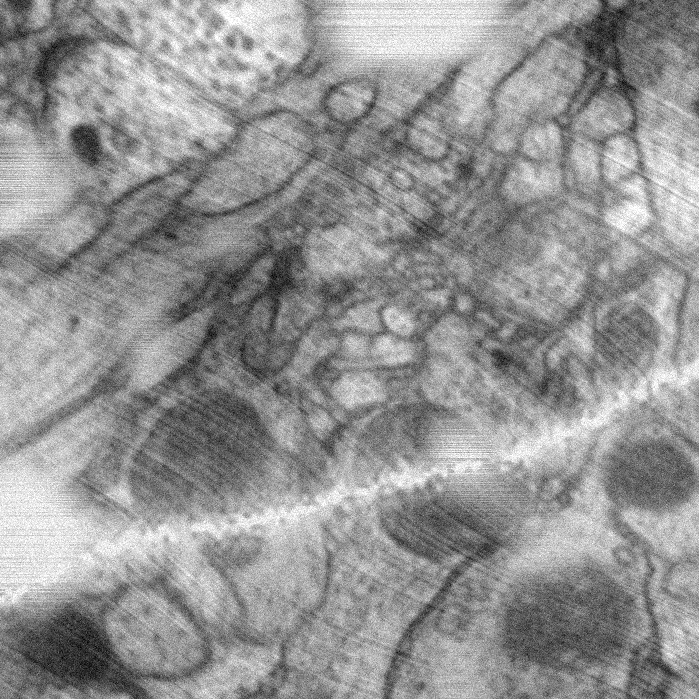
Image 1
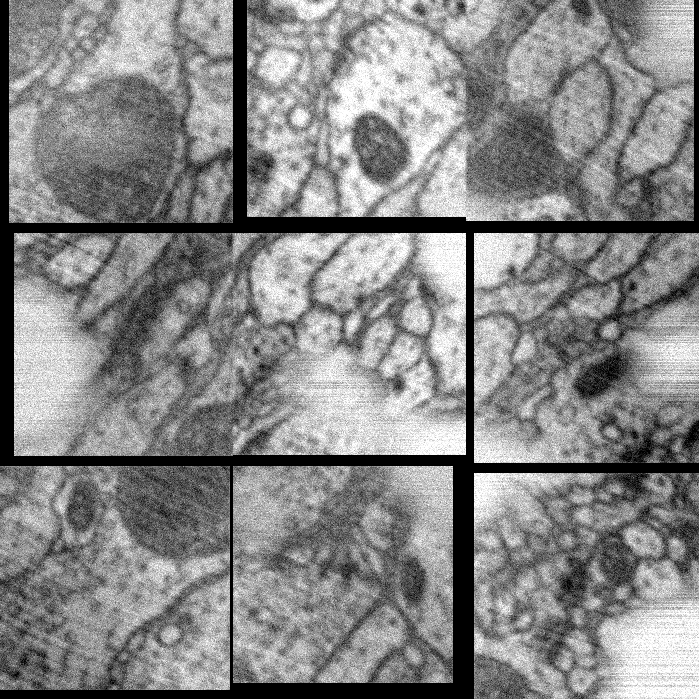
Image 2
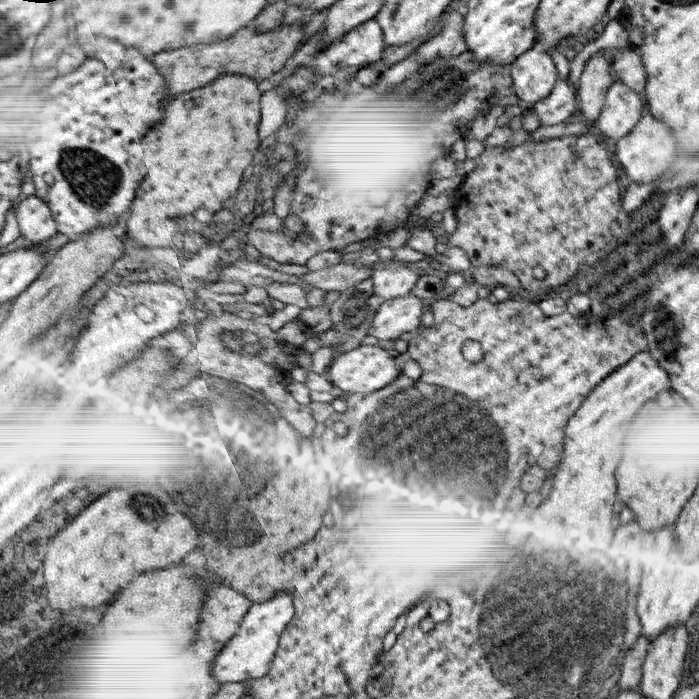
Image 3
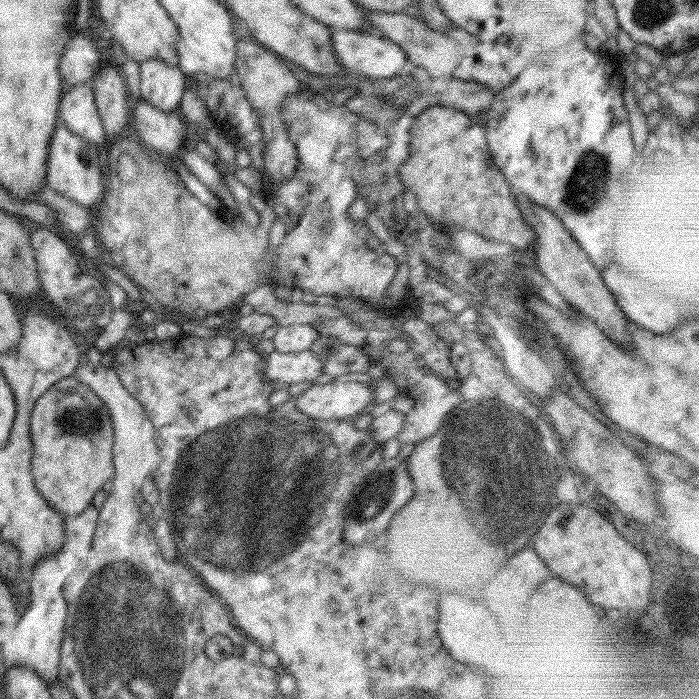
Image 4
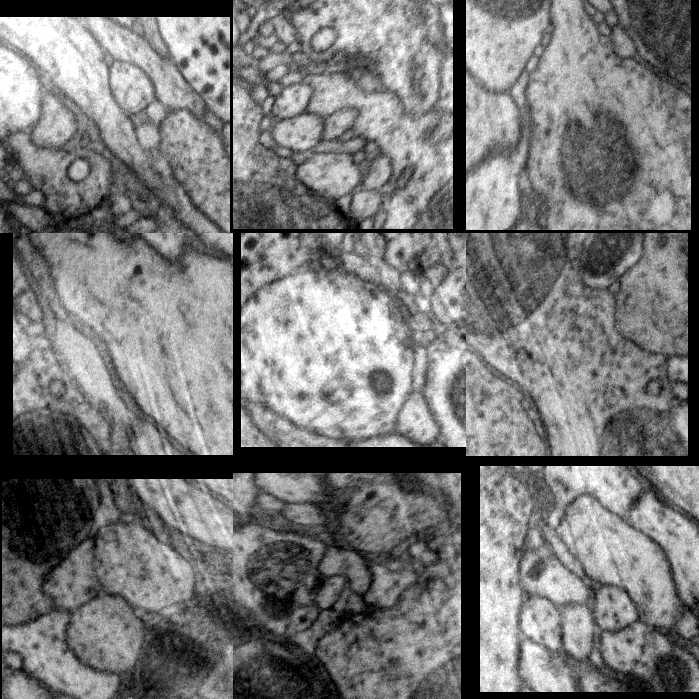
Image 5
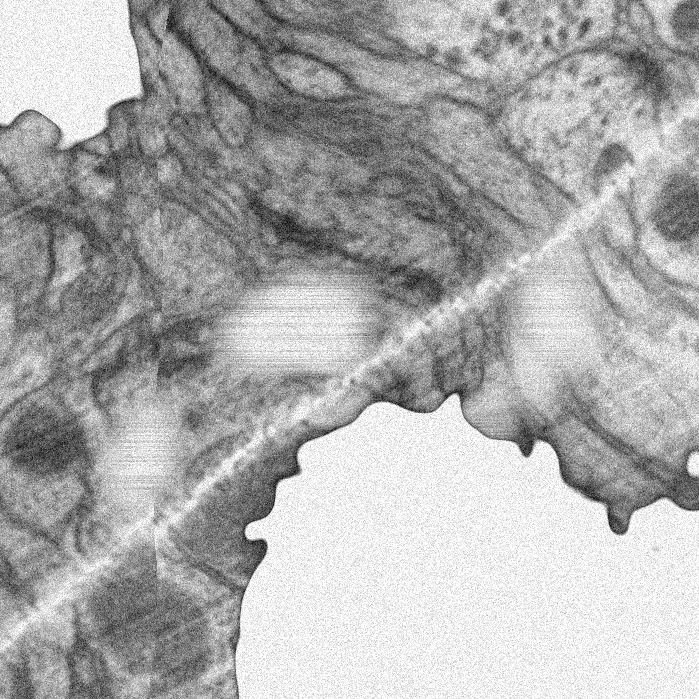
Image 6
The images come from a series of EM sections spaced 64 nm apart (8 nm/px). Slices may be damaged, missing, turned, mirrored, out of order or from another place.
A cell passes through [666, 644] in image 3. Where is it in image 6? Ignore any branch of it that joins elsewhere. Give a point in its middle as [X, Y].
[52, 684]

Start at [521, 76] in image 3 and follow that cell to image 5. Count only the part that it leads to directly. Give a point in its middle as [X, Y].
[611, 607]

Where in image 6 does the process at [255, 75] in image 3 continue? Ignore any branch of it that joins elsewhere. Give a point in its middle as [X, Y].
[396, 80]

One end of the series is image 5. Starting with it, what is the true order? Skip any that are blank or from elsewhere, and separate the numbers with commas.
5, 1, 6, 4, 2, 3

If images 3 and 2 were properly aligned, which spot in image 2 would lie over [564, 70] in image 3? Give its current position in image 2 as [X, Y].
[353, 321]

